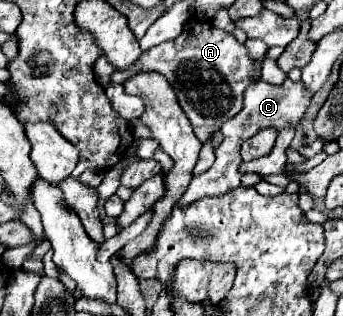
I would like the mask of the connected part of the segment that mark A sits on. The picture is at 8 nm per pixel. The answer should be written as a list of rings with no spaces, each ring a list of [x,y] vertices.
[[[191,18],[185,28],[185,32],[181,32],[175,40],[169,40],[169,42],[163,42],[151,50],[145,50],[139,60],[133,64],[133,68],[127,68],[127,70],[115,71],[111,78],[113,83],[123,84],[125,80],[133,78],[135,74],[141,74],[141,72],[159,72],[167,78],[167,82],[171,84],[171,88],[175,90],[177,94],[177,100],[183,108],[183,112],[187,114],[187,118],[191,120],[193,126],[221,126],[225,120],[233,118],[237,112],[241,112],[243,108],[243,94],[245,94],[245,88],[253,82],[253,80],[259,80],[261,76],[261,66],[257,60],[253,60],[249,56],[249,50],[239,44],[231,34],[223,32],[223,30],[217,30],[209,20],[197,20],[197,18]]]

